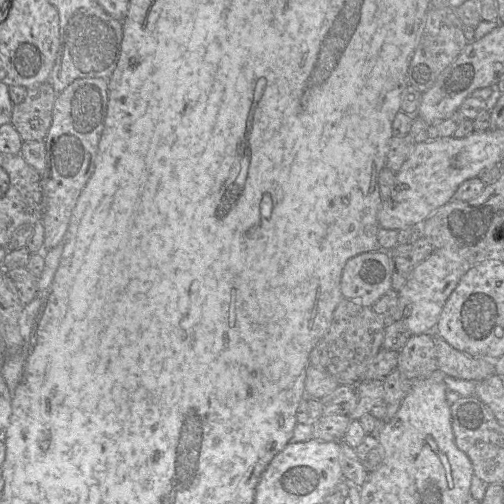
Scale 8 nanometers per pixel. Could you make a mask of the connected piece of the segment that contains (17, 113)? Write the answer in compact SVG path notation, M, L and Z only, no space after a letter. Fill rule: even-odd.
M49 82L27 88L23 102L14 104L10 123L23 141L44 141L50 129L57 93Z

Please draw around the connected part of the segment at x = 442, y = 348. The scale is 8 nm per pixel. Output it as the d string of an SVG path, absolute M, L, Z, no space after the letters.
M436 337L436 357L438 370L453 378L482 381L495 374L495 365L492 362L468 356L441 337Z

